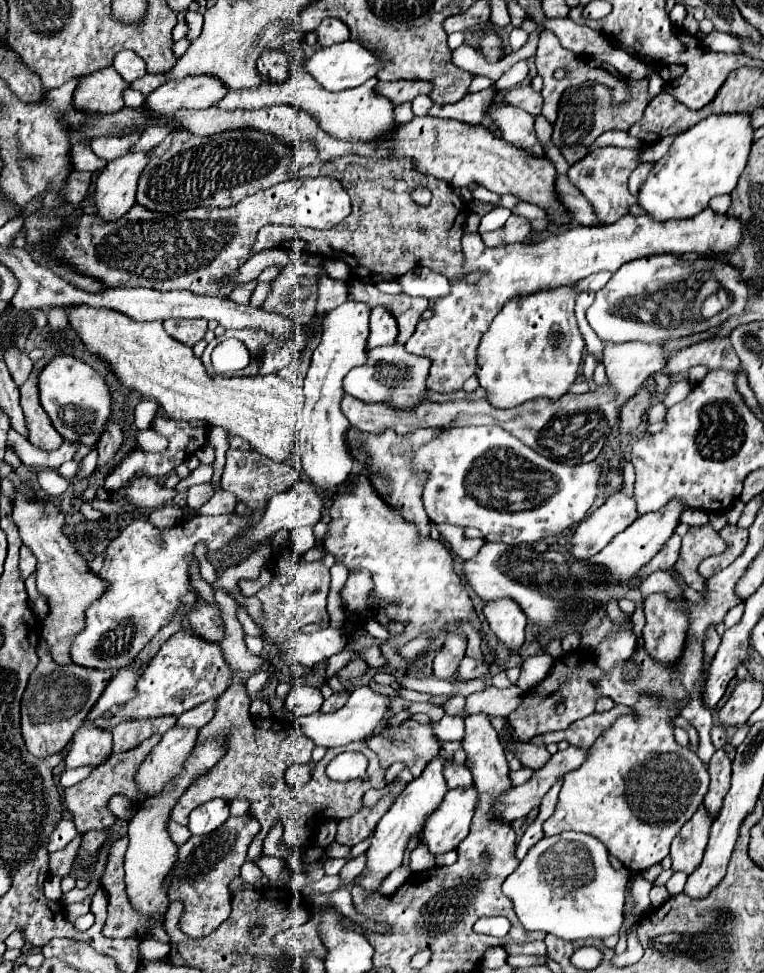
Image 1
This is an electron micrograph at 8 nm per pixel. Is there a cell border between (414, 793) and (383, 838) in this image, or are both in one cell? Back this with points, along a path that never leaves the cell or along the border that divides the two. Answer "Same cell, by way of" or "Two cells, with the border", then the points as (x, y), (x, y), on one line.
Same cell, by way of (395, 819)

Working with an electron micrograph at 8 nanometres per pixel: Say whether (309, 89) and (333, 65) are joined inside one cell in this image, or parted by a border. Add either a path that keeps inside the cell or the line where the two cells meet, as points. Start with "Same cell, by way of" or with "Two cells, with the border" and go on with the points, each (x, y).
Two cells, with the border (307, 58), (305, 64), (307, 72), (324, 89), (331, 92), (354, 89), (354, 87), (360, 87), (360, 85), (363, 85), (371, 78), (377, 77)

